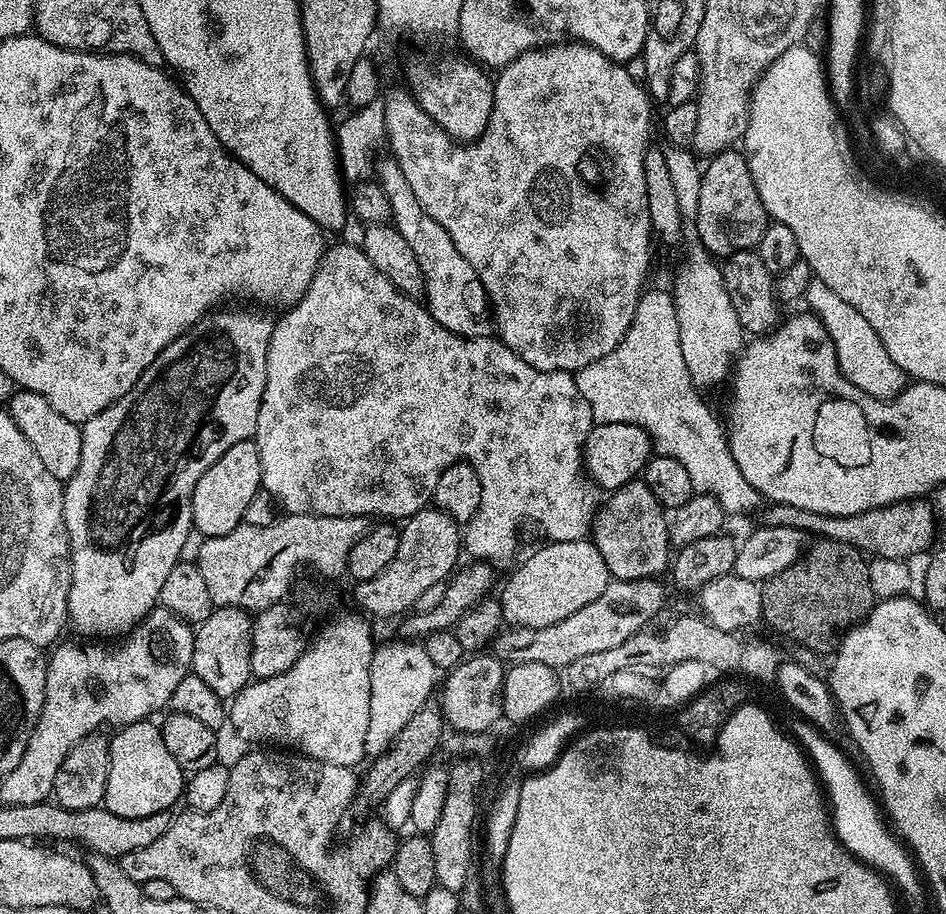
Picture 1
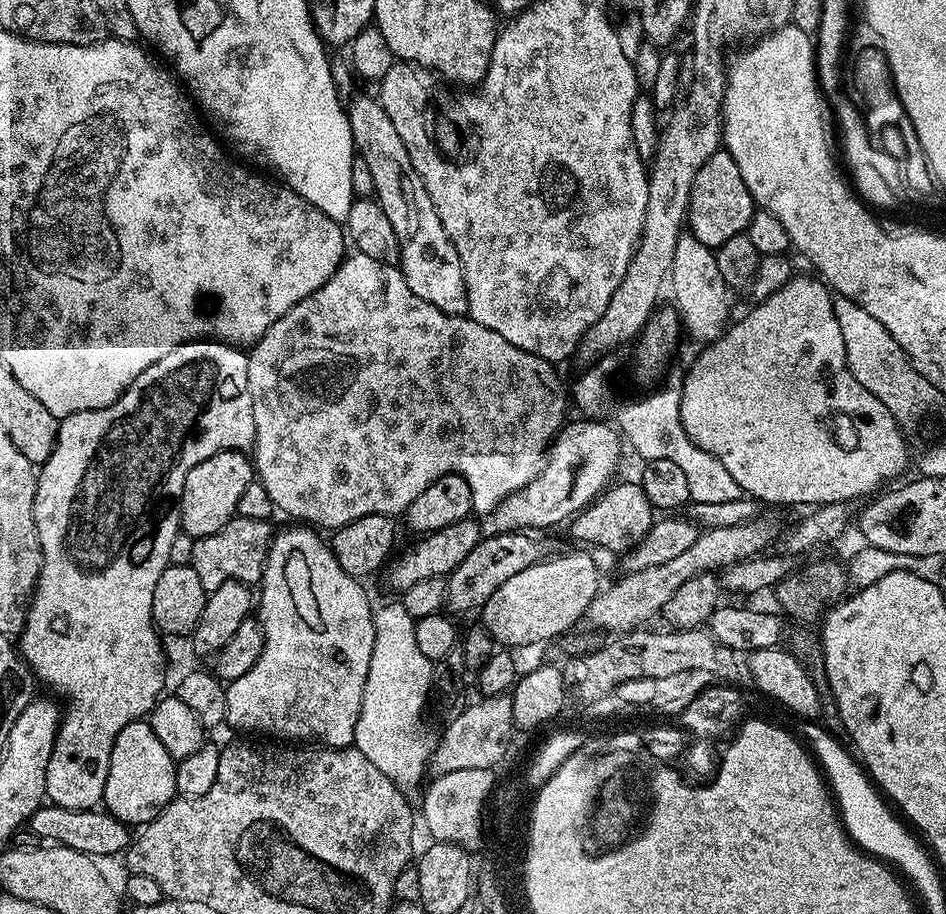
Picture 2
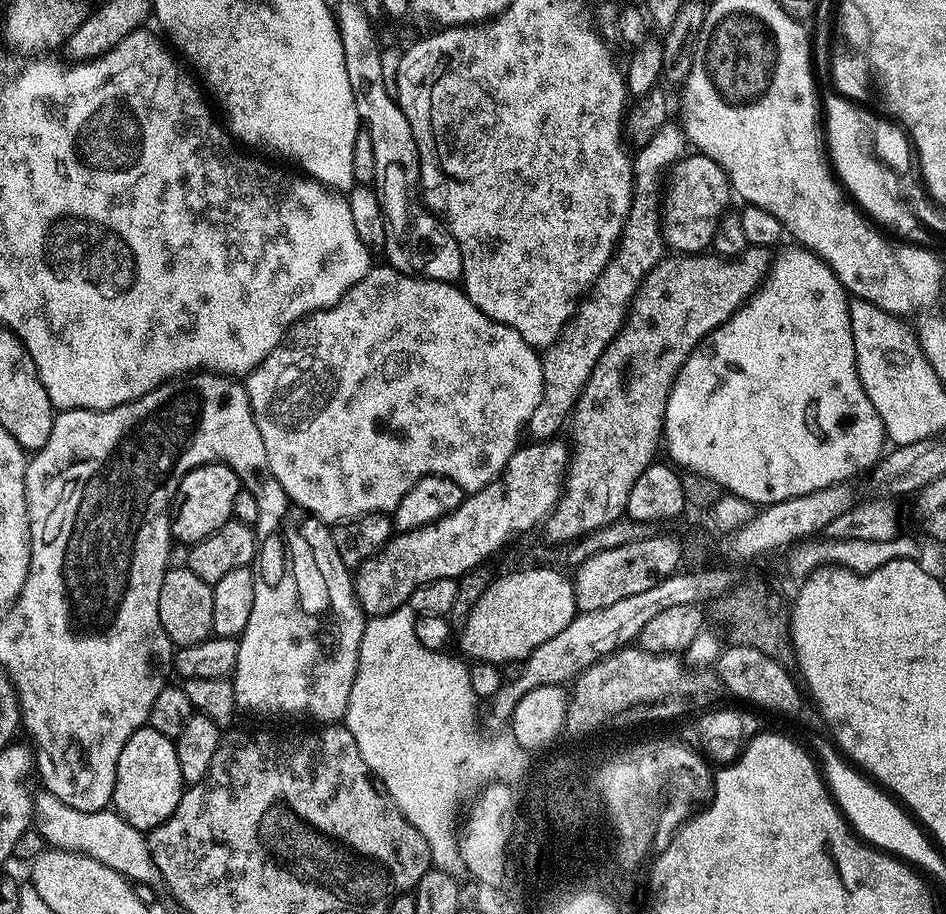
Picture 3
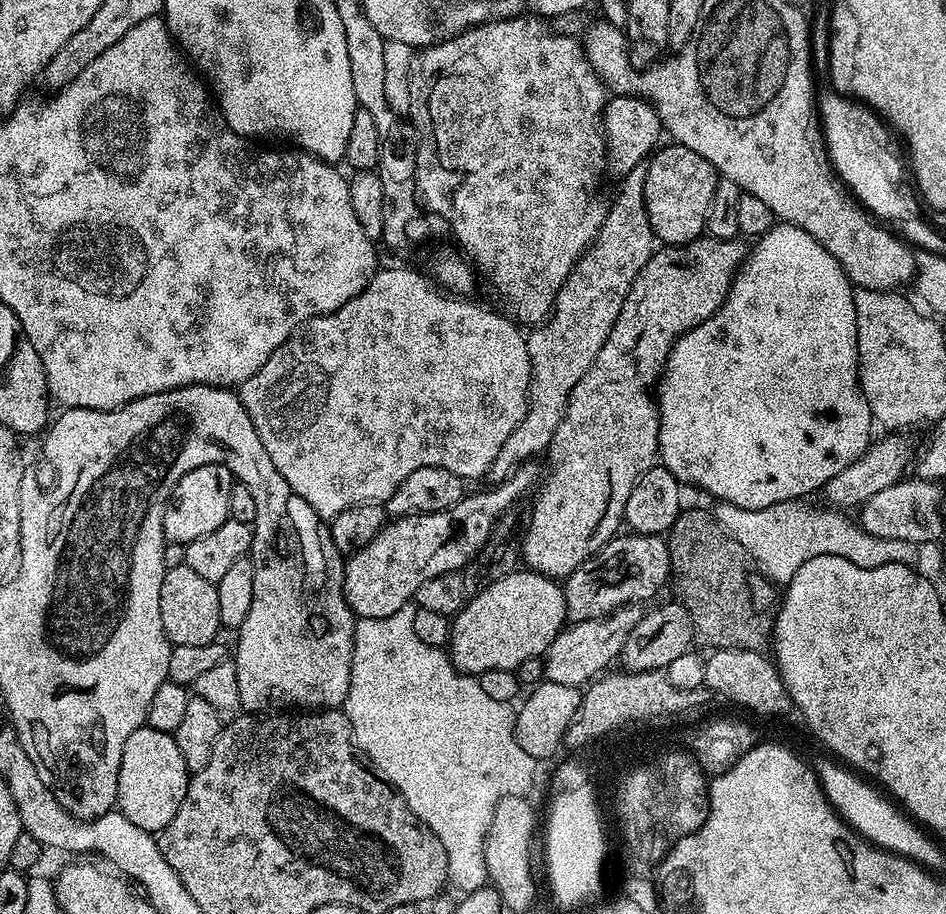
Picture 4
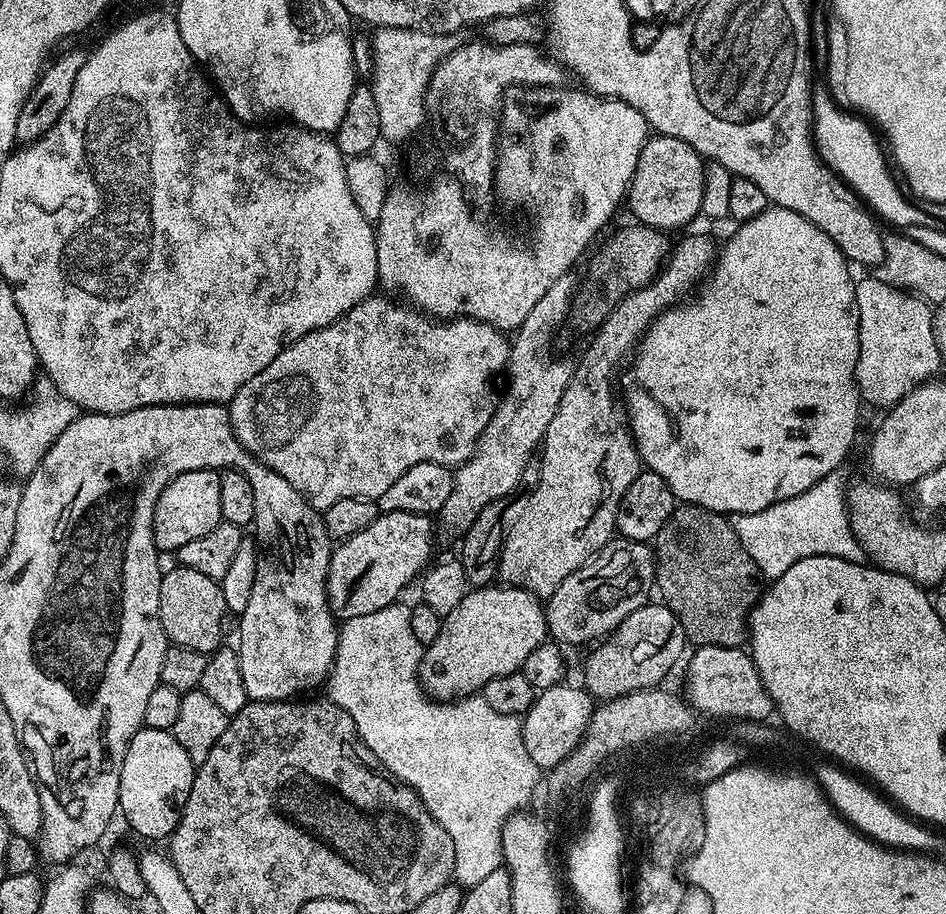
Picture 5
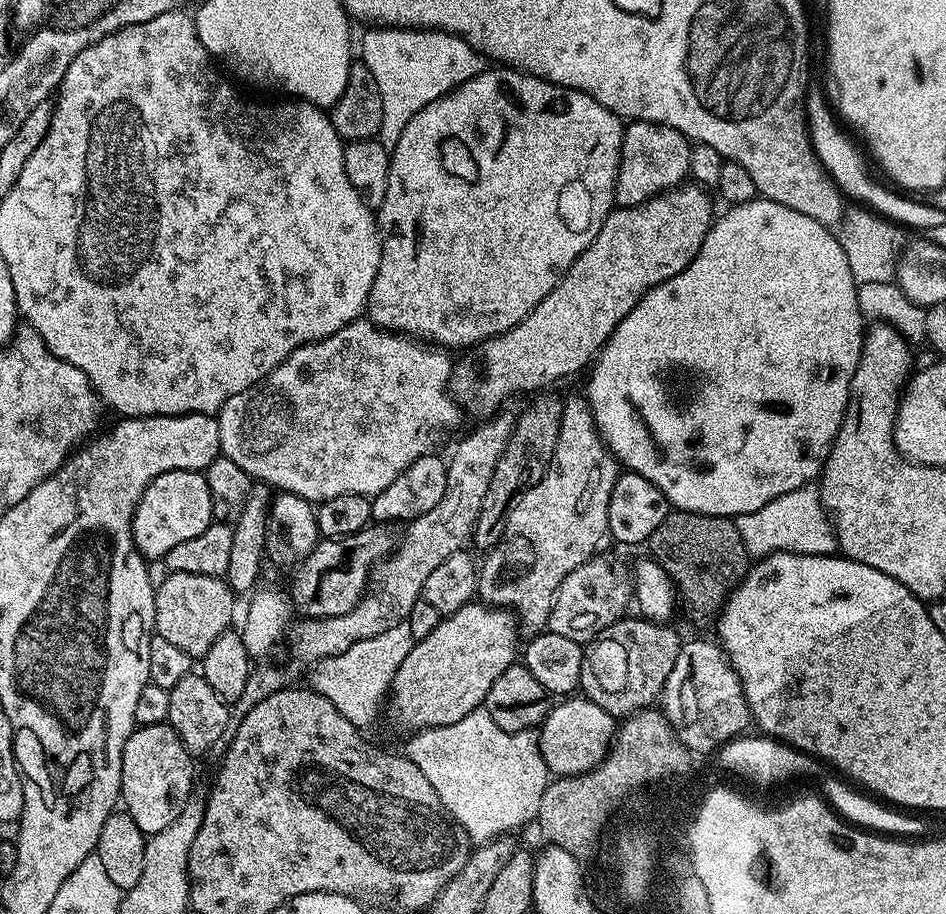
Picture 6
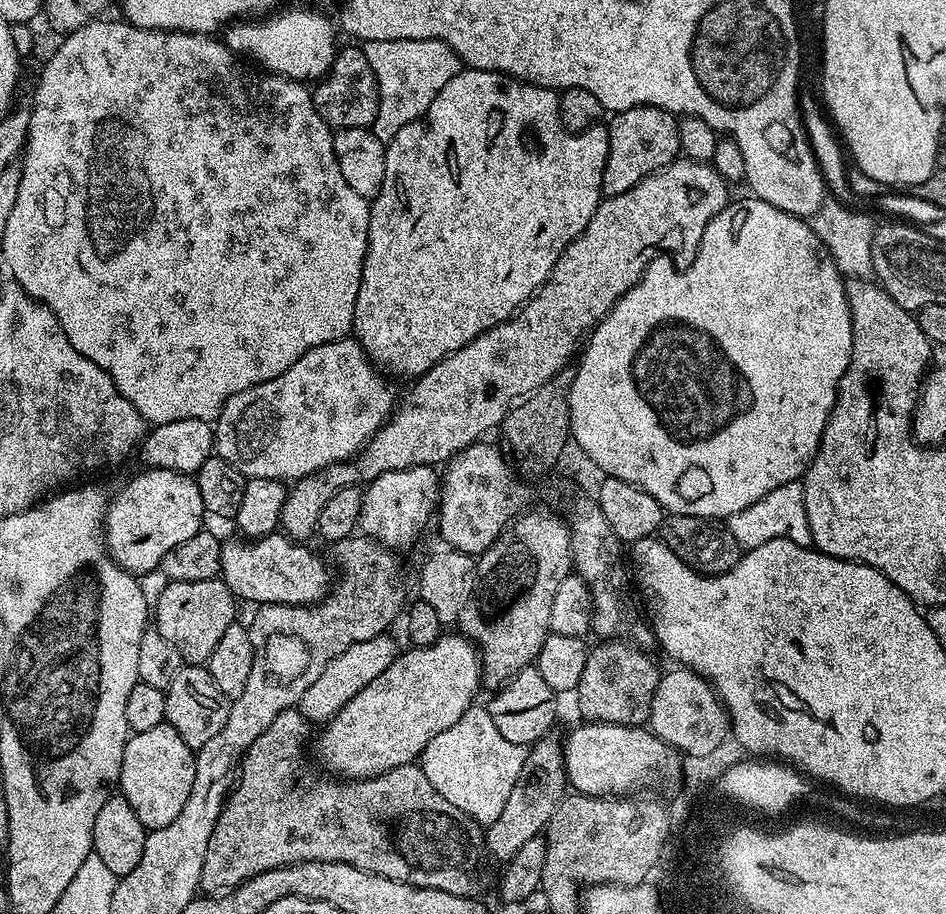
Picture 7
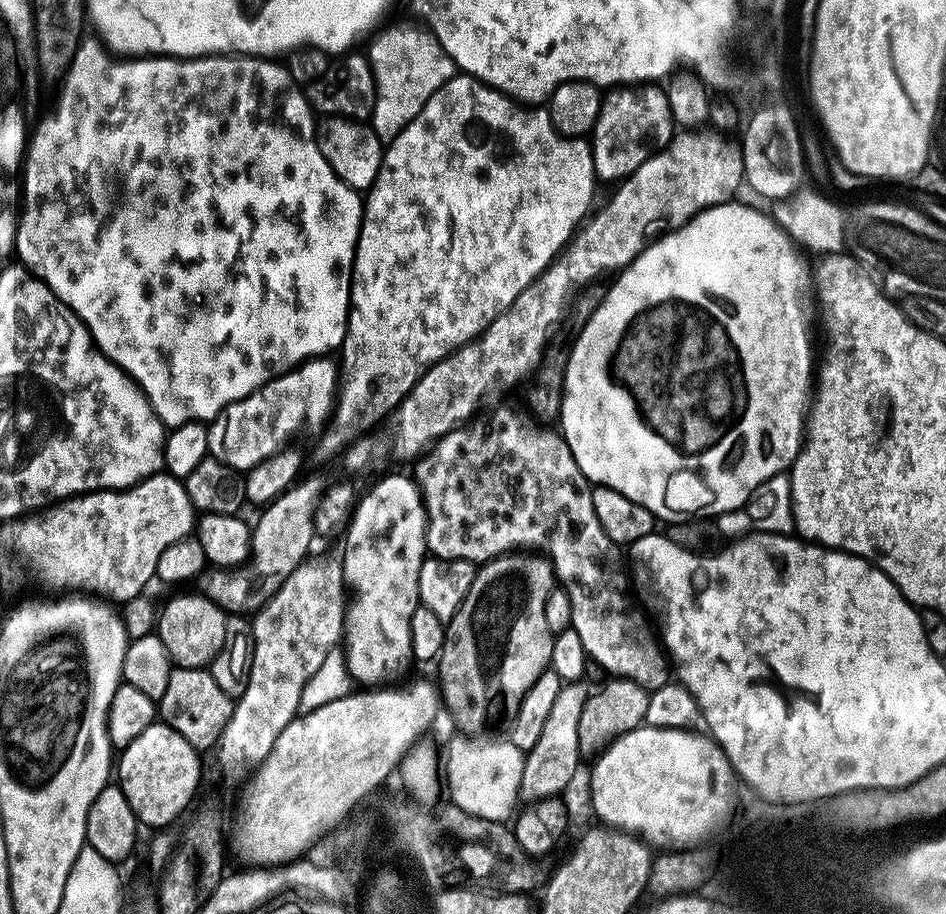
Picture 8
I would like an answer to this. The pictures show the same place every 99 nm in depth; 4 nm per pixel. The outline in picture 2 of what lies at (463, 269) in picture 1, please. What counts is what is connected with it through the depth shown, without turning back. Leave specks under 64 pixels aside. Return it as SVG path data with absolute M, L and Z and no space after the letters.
M360 96L352 105L348 104L346 108L350 130L353 132L353 142L355 151L366 158L366 163L370 165L370 175L374 177L374 186L376 187L374 196L379 200L382 210L386 210L386 218L394 226L394 234L400 243L400 262L399 270L406 278L406 286L418 294L432 306L438 306L448 316L463 316L468 311L468 291L464 281L464 271L462 262L458 258L458 250L454 242L446 234L446 230L440 221L438 210L430 200L430 194L427 193L426 186L420 177L420 172L414 170L410 162L410 154L406 154L406 145L402 142L402 137L398 135L398 130L394 128L394 122L390 122L389 115L380 105L379 99L368 96Z

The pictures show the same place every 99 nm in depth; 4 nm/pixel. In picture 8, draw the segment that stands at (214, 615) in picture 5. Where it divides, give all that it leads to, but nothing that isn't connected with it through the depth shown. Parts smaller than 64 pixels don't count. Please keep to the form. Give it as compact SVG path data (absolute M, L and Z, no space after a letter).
M193 590L166 601L164 606L162 604L158 612L158 635L175 667L208 668L218 650L222 650L222 642L226 642L227 621L228 616L223 608L199 591Z

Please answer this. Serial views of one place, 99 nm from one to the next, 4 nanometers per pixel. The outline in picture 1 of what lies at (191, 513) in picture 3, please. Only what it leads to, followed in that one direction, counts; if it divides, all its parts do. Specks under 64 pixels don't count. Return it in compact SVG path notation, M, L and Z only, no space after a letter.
M255 439L234 442L234 446L230 446L230 450L226 450L226 454L222 454L222 458L218 458L218 462L214 462L214 466L210 466L202 478L198 478L198 486L194 486L193 529L205 538L230 534L230 530L244 523L246 506L261 488L262 466Z

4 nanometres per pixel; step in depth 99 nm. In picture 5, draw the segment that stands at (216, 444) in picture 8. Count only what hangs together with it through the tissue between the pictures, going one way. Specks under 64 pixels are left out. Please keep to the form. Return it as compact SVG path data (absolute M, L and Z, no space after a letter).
M373 294L365 296L364 300L358 306L352 309L342 317L341 320L335 320L330 326L314 330L310 334L306 334L302 338L298 338L292 344L286 344L282 351L278 354L278 358L274 358L274 362L270 362L270 366L266 366L266 370L262 370L262 374L254 374L254 378L250 378L250 382L246 382L246 386L242 386L242 390L238 390L238 394L234 394L234 398L227 405L228 417L232 420L232 429L238 438L238 442L251 456L262 461L267 468L272 468L278 474L282 474L282 478L286 478L286 482L290 482L290 486L294 486L308 499L309 504L317 510L323 510L334 506L334 502L342 502L342 498L358 498L364 497L365 500L376 500L382 494L386 494L386 490L390 490L390 486L394 486L394 482L398 482L398 478L402 478L402 474L406 474L406 470L410 470L410 466L418 466L422 462L434 462L435 464L447 464L449 466L459 466L465 464L466 461L476 451L477 443L480 436L486 430L486 426L490 422L492 415L496 413L496 405L498 403L498 388L496 392L496 375L503 373L508 366L508 354L510 351L510 340L501 329L484 324L481 320L470 320L467 318L457 318L454 320L442 320L433 318L415 307L409 306L407 303L395 304L392 300L387 300L381 294Z

